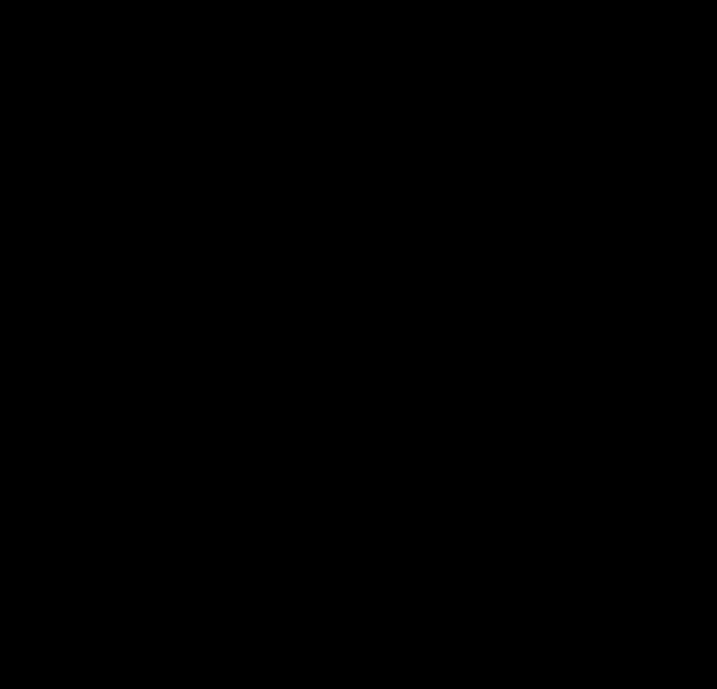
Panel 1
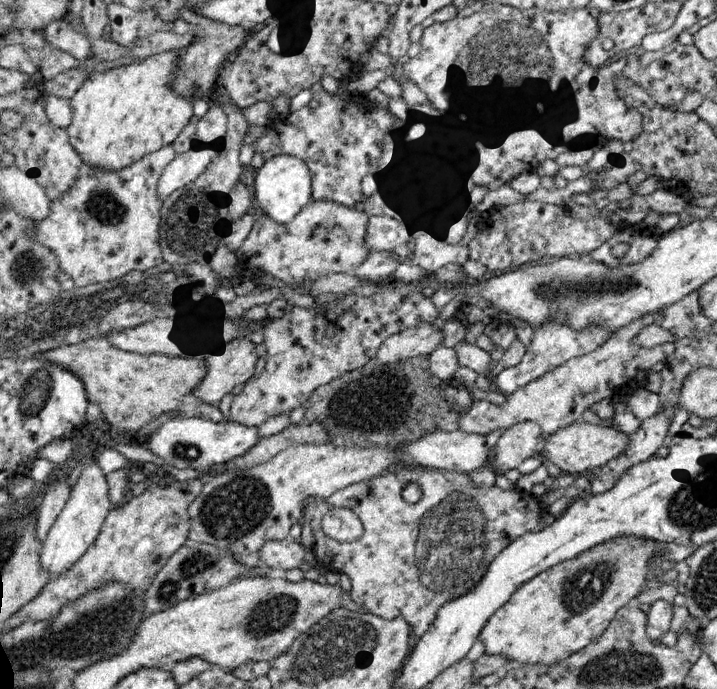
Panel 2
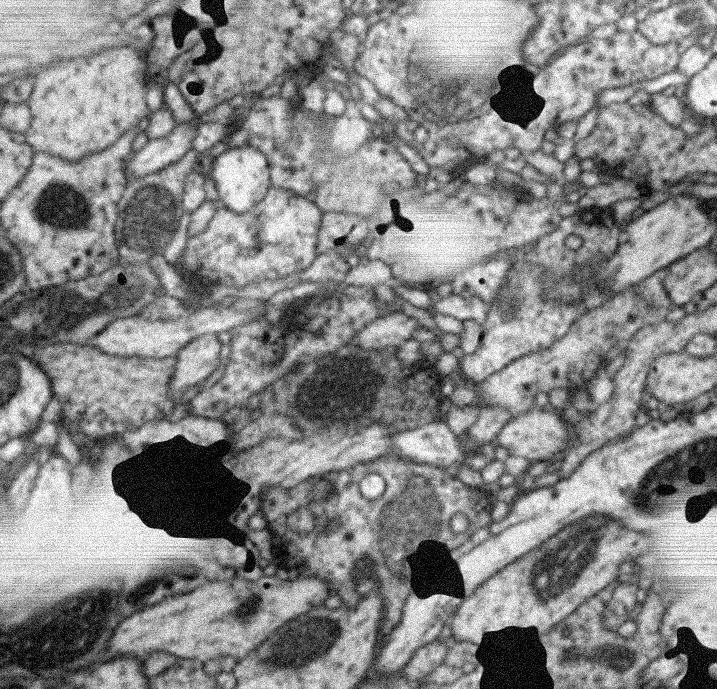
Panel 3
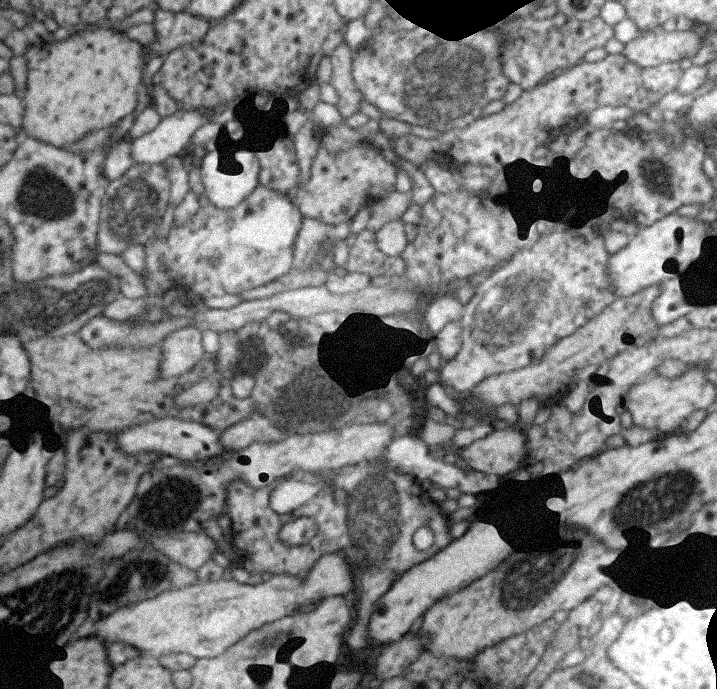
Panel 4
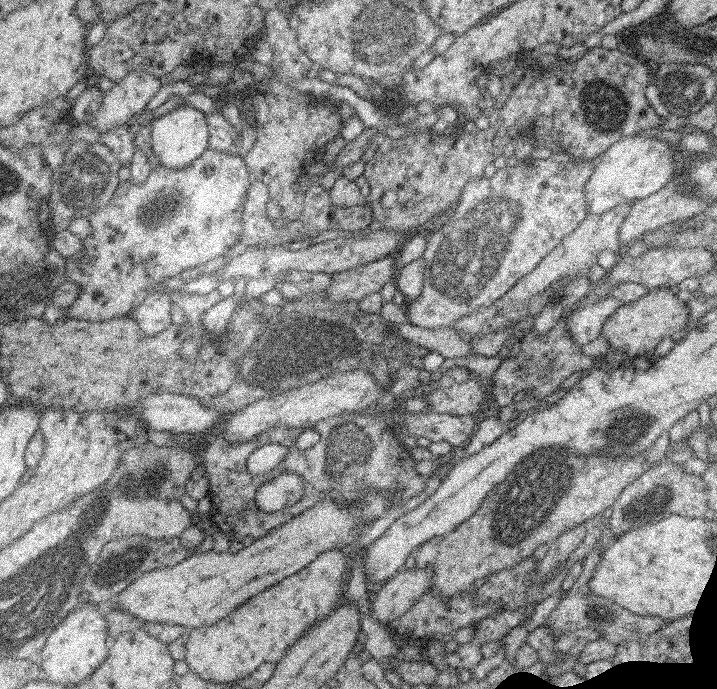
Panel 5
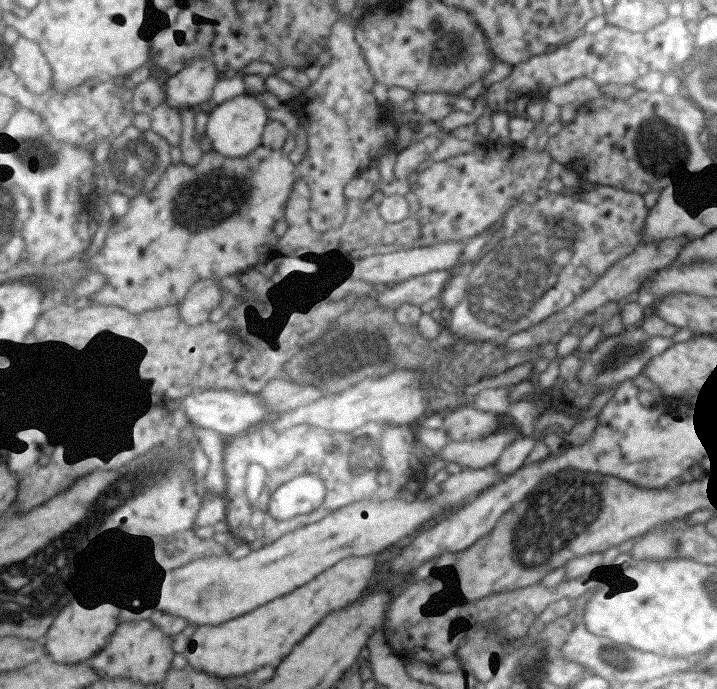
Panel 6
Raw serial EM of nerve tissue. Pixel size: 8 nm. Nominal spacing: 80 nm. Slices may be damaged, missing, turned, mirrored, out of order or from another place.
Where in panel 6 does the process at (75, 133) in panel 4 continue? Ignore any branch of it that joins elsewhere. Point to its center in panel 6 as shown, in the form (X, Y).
(105, 32)

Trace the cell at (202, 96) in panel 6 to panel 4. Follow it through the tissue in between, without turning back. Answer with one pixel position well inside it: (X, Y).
(169, 140)

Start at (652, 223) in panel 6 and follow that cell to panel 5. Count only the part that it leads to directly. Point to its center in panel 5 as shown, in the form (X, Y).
(636, 167)

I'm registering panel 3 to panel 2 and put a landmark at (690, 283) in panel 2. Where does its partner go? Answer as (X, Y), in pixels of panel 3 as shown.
(646, 271)

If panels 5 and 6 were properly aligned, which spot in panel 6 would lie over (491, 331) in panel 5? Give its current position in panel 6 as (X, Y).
(522, 359)

